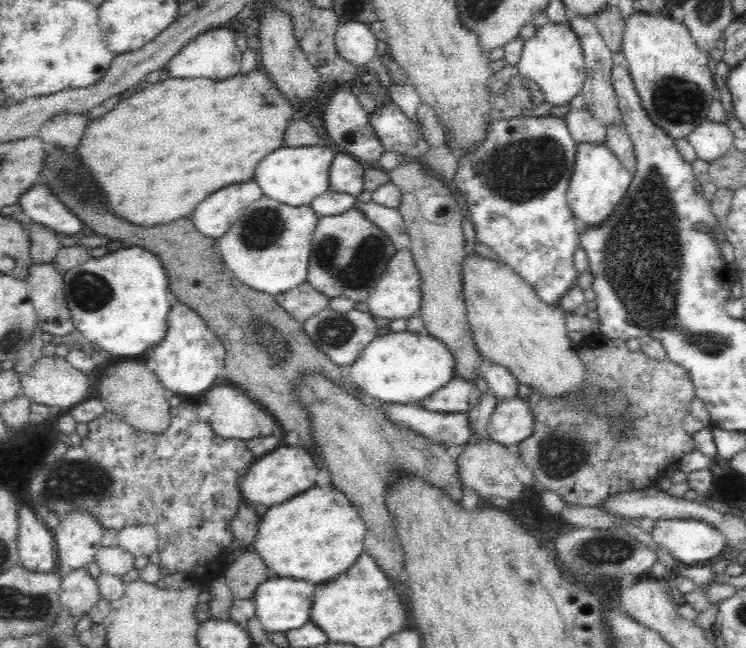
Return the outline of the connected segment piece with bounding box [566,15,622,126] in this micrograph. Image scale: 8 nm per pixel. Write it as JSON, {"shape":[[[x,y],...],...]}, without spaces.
{"shape":[[[576,15],[570,22],[566,22],[567,26],[578,35],[578,41],[582,47],[585,60],[586,78],[582,87],[582,95],[587,104],[588,110],[604,125],[615,124],[620,126],[622,123],[622,115],[616,107],[616,93],[612,89],[612,77],[610,76],[613,62],[612,51],[608,48],[604,37],[594,25],[591,18],[586,15]]]}

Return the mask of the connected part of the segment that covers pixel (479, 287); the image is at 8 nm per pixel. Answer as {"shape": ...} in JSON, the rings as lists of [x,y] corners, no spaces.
{"shape":[[[466,254],[460,266],[462,289],[468,324],[480,355],[491,364],[504,366],[510,371],[518,383],[528,384],[533,390],[541,390],[542,394],[558,398],[564,394],[585,393],[578,390],[584,379],[585,365],[576,357],[573,346],[568,339],[568,329],[564,318],[568,315],[558,304],[546,305],[539,300],[532,286],[527,284],[512,268],[484,256]]]}

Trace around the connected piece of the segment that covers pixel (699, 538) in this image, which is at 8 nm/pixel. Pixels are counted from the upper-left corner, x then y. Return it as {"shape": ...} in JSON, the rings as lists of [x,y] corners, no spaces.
{"shape":[[[693,518],[655,520],[650,534],[656,544],[666,548],[670,558],[689,565],[717,561],[727,549],[727,538],[715,526]]]}

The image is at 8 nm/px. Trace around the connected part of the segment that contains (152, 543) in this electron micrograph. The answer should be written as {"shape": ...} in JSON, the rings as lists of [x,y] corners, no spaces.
{"shape":[[[127,526],[117,532],[117,545],[132,553],[134,558],[158,552],[159,536],[152,526]]]}

